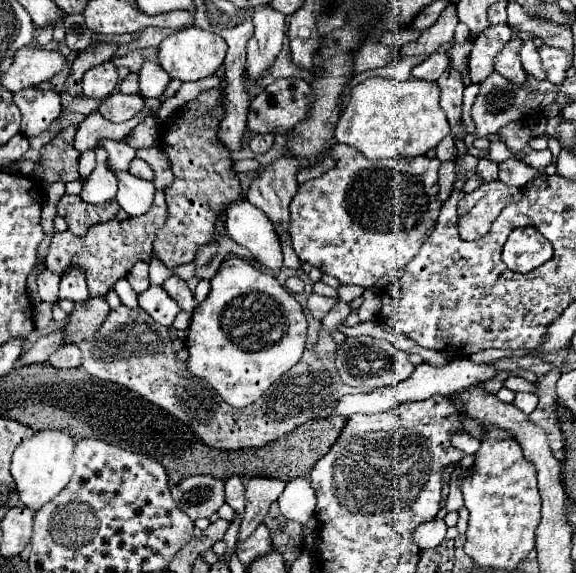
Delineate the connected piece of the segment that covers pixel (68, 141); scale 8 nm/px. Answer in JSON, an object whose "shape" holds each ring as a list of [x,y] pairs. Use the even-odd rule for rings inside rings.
{"shape":[[[69,126],[63,132],[59,132],[47,146],[41,148],[41,158],[35,162],[35,170],[31,174],[35,180],[43,184],[67,184],[79,178],[79,152],[73,148],[75,132],[77,126]]]}

